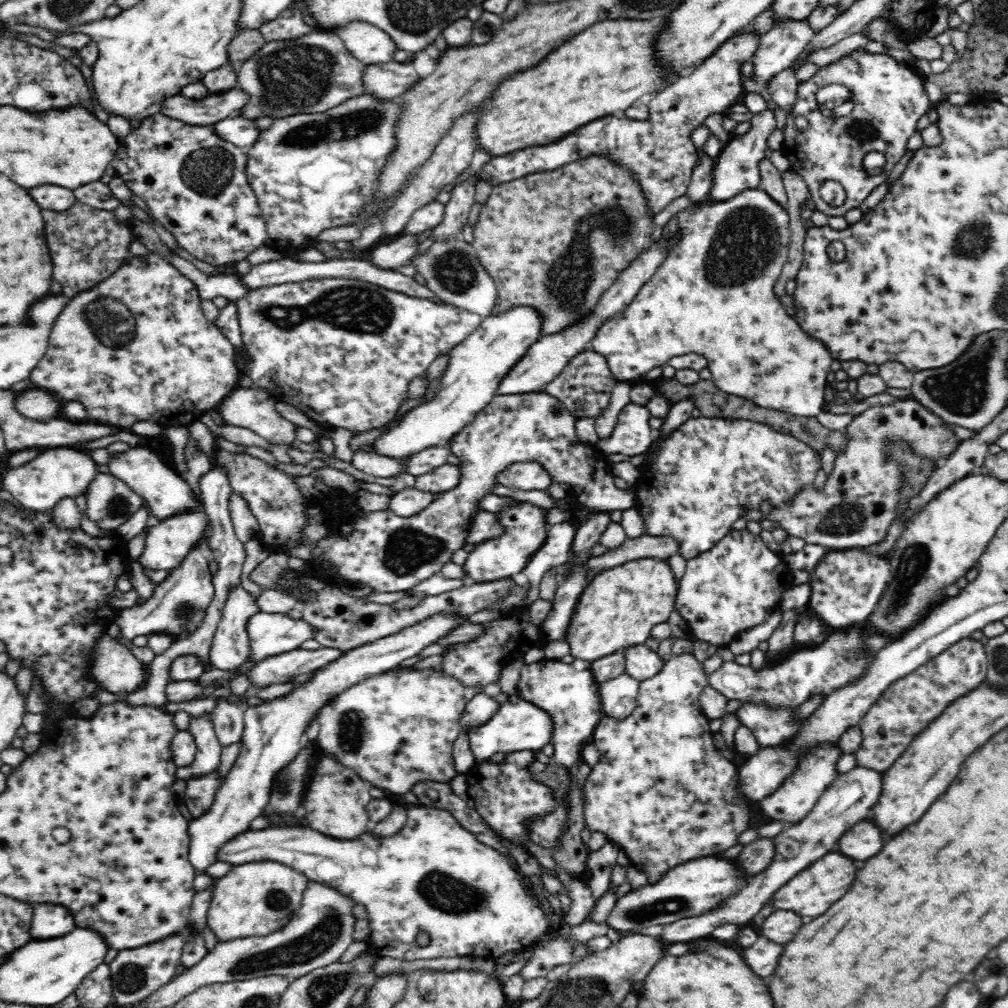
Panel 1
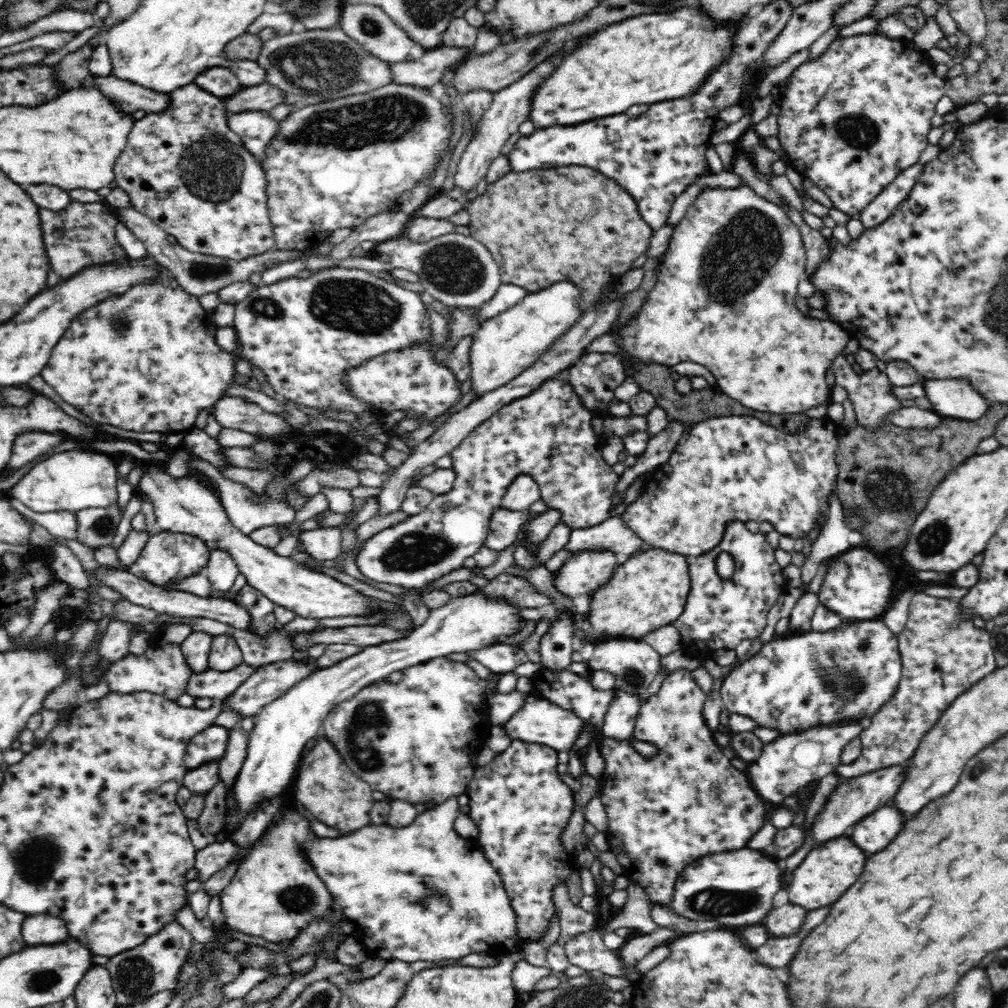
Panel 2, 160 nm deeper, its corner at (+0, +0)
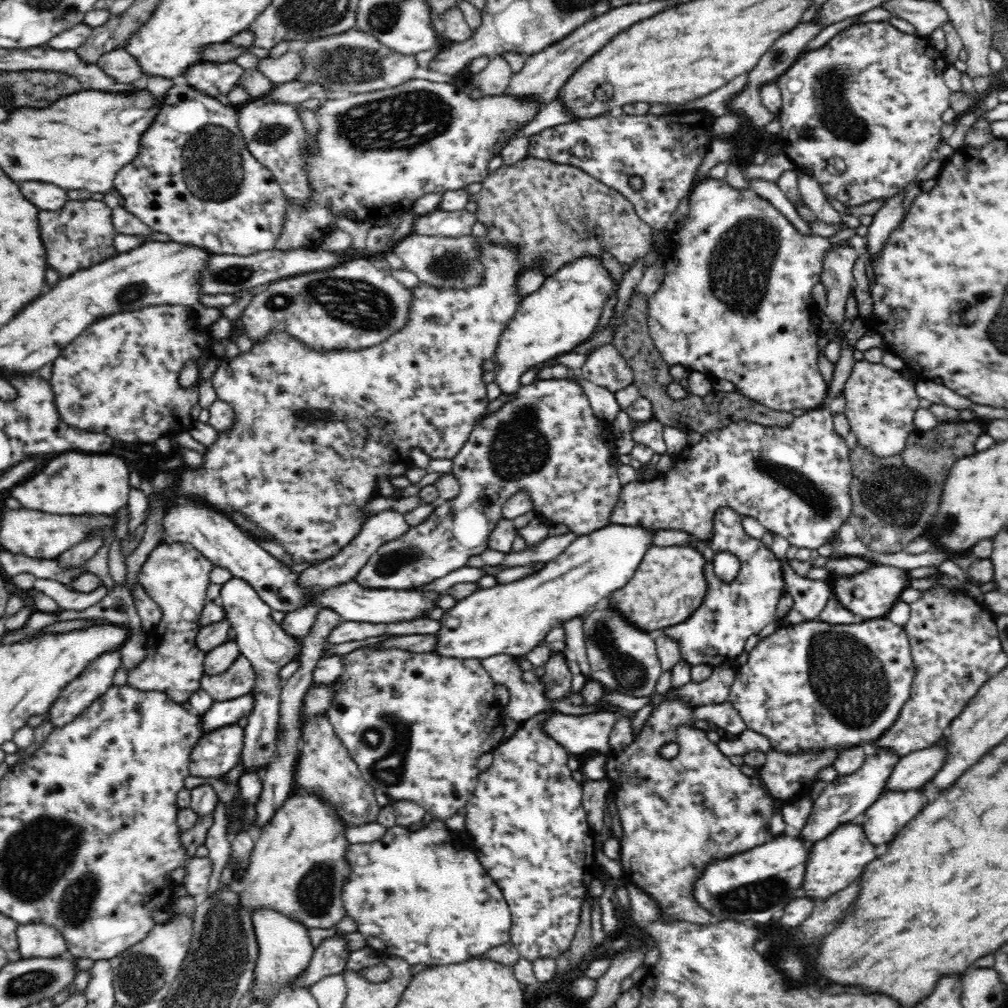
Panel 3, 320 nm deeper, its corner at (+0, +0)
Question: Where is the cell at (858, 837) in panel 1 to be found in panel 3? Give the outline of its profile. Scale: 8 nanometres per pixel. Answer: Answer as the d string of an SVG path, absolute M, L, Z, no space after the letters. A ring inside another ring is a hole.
M922 789L888 790L863 813L864 832L876 846L888 844L928 804Z

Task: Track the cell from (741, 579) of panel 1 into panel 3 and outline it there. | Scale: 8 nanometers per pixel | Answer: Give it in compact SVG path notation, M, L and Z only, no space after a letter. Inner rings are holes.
M722 506L714 513L711 549L714 554L728 552L738 557L740 570L732 582L716 576L714 563L708 560L704 572L708 590L698 610L680 624L661 629L678 645L681 661L691 667L714 664L720 660L737 658L749 636L759 632L775 618L780 598L786 593L780 559L760 540L746 535L741 514L730 506Z

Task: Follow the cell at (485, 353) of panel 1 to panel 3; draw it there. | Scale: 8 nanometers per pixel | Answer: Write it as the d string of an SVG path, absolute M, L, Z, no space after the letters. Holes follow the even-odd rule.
M585 255L564 266L560 266L554 274L548 275L542 286L521 302L520 310L516 312L512 322L508 322L506 330L502 333L494 358L499 367L495 370L493 382L500 386L504 394L512 394L520 388L520 376L530 366L534 366L538 362L547 362L550 358L569 353L579 343L588 340L598 328L598 322L602 318L605 304L608 299L616 297L622 281L623 277L618 280L612 277L612 273L604 267L602 257L592 255Z

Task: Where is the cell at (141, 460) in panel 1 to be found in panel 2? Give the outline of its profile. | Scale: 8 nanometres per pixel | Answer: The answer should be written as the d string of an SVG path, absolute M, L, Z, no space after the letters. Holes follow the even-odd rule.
M136 462L136 464L145 465L148 472L144 474L135 490L140 495L150 498L154 506L157 523L162 526L162 530L173 533L184 533L200 538L204 541L206 549L210 552L213 550L226 552L228 557L234 559L238 571L245 576L247 584L256 588L256 590L260 591L262 595L275 605L282 606L302 618L315 619L338 618L338 616L370 616L376 609L379 609L375 606L376 598L365 595L350 587L350 585L339 581L336 577L332 577L323 572L304 569L295 563L294 559L290 556L278 555L274 550L266 548L261 544L256 544L247 534L240 532L232 524L219 497L208 486L200 483L196 478L188 476L181 479L172 479L160 464L143 462Z

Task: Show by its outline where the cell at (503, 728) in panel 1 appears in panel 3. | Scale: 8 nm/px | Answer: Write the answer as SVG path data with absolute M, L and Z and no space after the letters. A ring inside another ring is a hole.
M606 710L582 716L568 716L564 713L550 717L546 731L570 754L580 757L591 750L607 754L608 742L618 715Z

